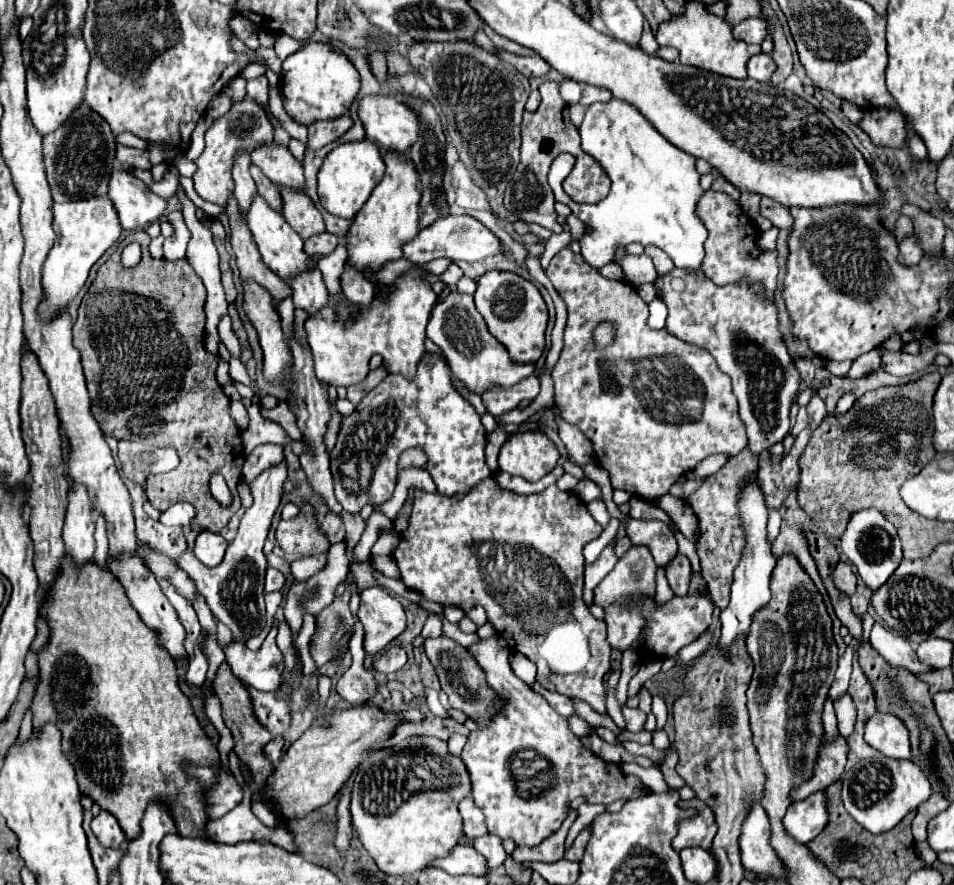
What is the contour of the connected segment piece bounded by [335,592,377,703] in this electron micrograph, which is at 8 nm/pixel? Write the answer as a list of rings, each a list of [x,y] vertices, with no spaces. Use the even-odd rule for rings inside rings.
[[[355,592],[350,598],[350,610],[355,617],[355,635],[349,642],[349,651],[353,661],[349,671],[345,675],[341,675],[341,679],[337,681],[337,687],[335,687],[337,693],[351,703],[363,703],[377,693],[377,681],[363,665],[365,657],[364,629],[357,617],[360,601],[359,592]]]

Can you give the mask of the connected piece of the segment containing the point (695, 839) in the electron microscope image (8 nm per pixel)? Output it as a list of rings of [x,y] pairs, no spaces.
[[[699,799],[679,801],[679,807],[681,809],[695,807],[699,811],[699,815],[693,817],[693,819],[681,819],[679,821],[677,835],[671,841],[673,849],[681,851],[681,849],[687,849],[687,847],[701,847],[701,849],[713,853],[711,843],[713,843],[713,837],[717,833],[717,823],[715,823],[713,811]]]

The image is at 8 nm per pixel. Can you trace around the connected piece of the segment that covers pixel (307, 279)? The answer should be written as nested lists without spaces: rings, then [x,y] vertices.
[[[317,265],[315,269],[309,269],[307,273],[295,277],[295,281],[291,281],[291,289],[295,307],[303,307],[309,313],[319,311],[327,303],[327,287]]]

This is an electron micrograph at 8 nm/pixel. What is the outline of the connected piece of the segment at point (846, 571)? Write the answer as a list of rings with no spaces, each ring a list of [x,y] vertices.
[[[839,561],[839,565],[837,565],[835,571],[833,571],[833,583],[835,583],[835,587],[837,587],[839,591],[843,591],[843,593],[847,593],[847,595],[853,595],[853,593],[855,593],[855,583],[857,583],[857,579],[855,579],[849,563]]]

